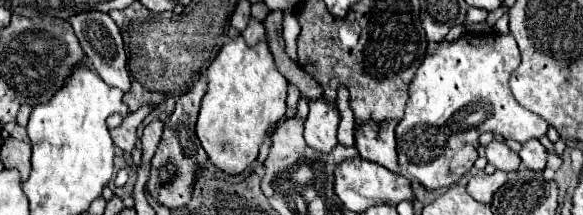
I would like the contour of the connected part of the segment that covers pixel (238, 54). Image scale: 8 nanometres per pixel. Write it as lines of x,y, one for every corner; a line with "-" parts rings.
238,36
230,40
226,46
222,46
216,60
208,66
208,92
202,98
196,134
212,166
216,166
220,172
236,176
242,174
258,158
258,146
264,142
266,130
270,128
270,124
278,124
284,118
284,112
286,112
286,78
278,72
268,46
260,42
254,48
250,48
244,42
244,38

